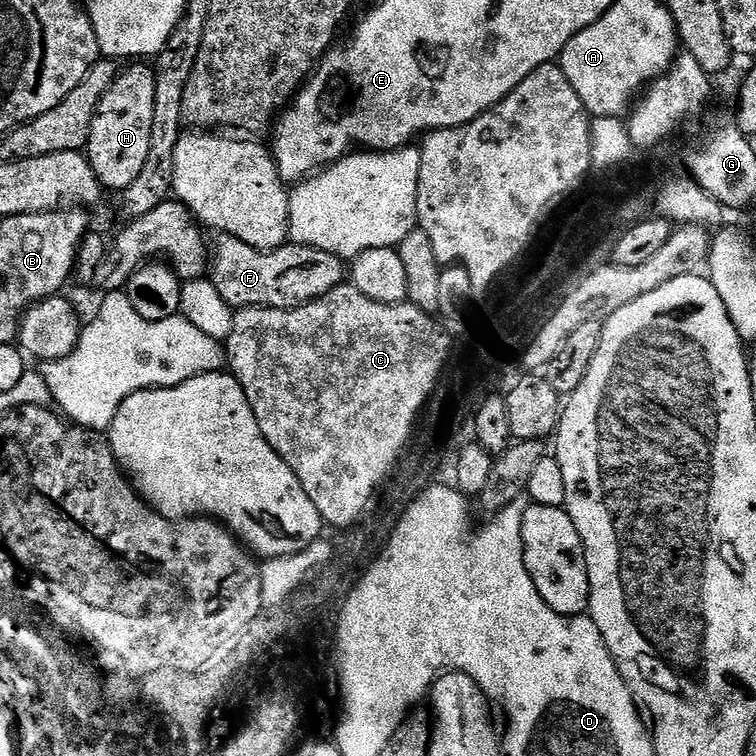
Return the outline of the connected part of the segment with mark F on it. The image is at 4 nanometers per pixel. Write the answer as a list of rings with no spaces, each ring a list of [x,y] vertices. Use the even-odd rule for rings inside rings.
[[[216,234],[213,237],[210,240],[210,283],[221,300],[234,310],[297,308],[345,283],[345,261],[326,250],[289,242],[271,252],[263,252],[233,236]]]

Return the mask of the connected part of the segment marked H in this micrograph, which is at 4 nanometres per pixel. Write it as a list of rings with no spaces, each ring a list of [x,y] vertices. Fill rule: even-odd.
[[[136,62],[133,68],[128,68],[117,75],[115,82],[106,90],[102,102],[98,102],[98,110],[94,122],[90,126],[86,155],[94,174],[98,178],[101,189],[113,188],[116,194],[123,193],[124,189],[138,178],[146,157],[150,154],[150,130],[154,130],[154,82],[156,73],[147,63]]]

